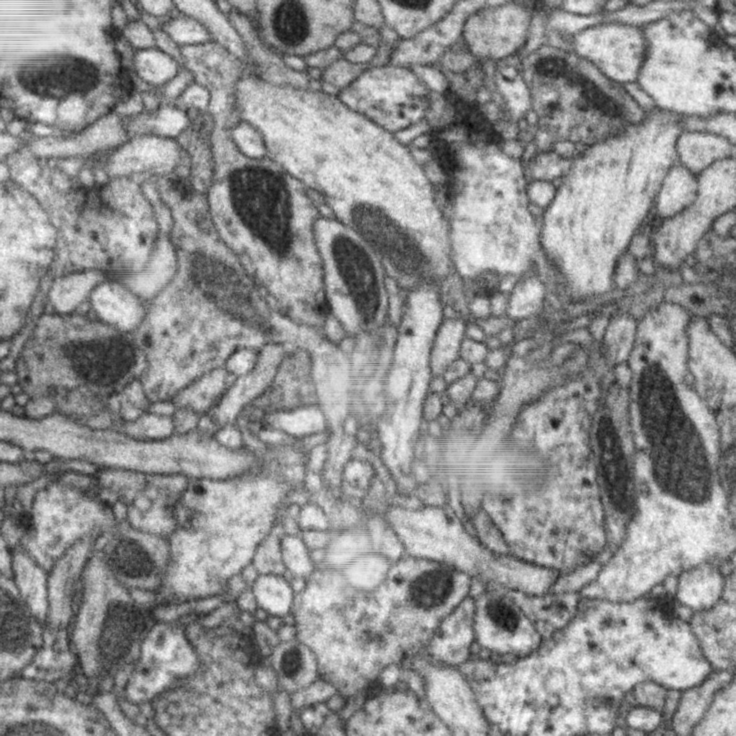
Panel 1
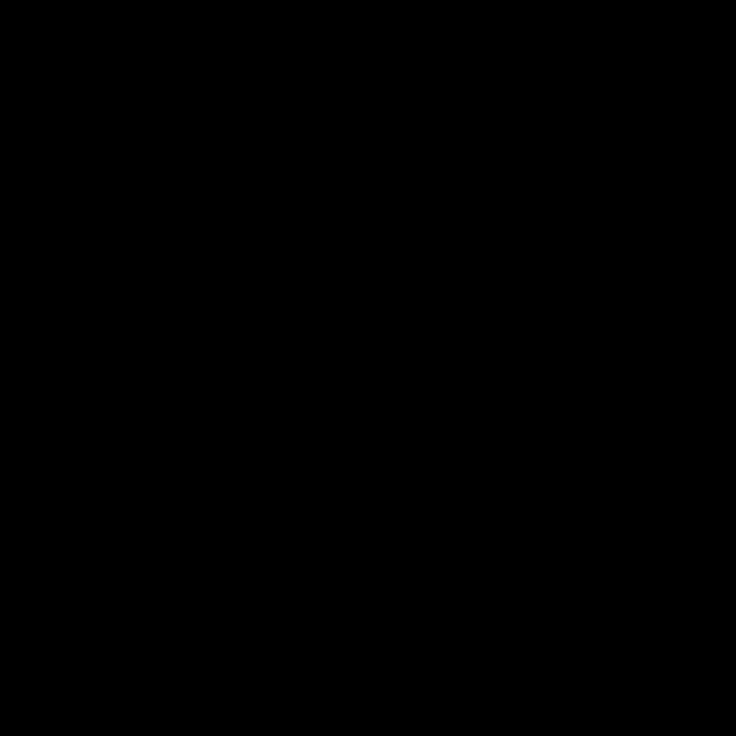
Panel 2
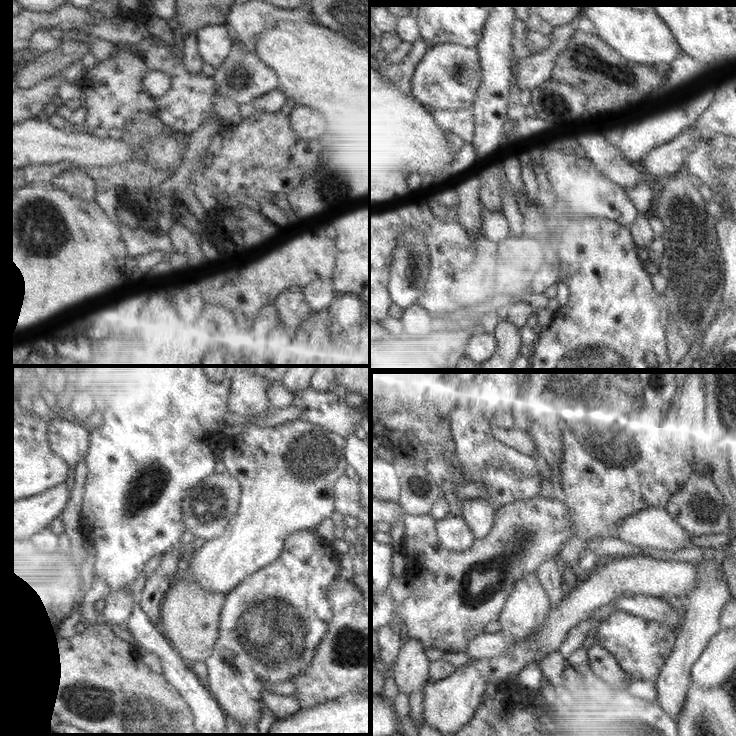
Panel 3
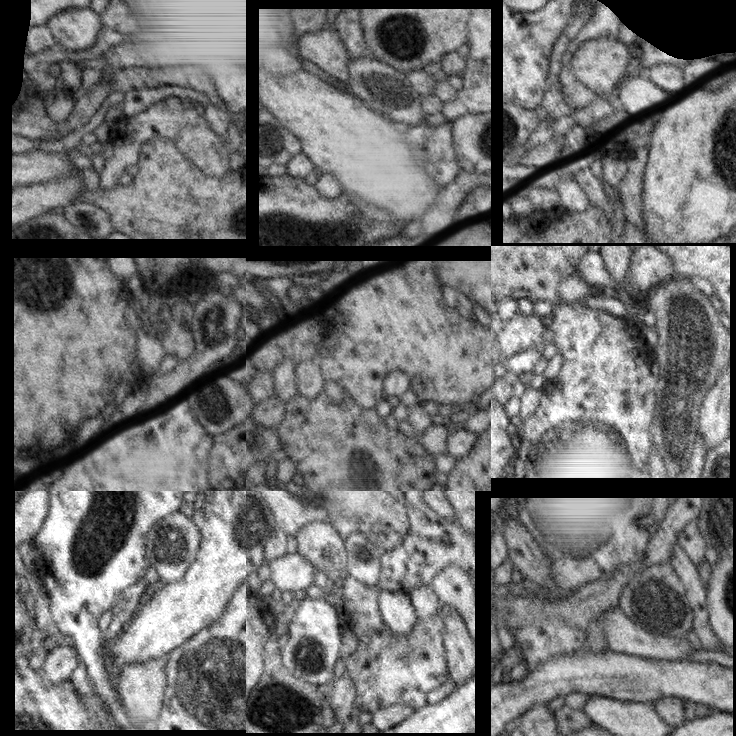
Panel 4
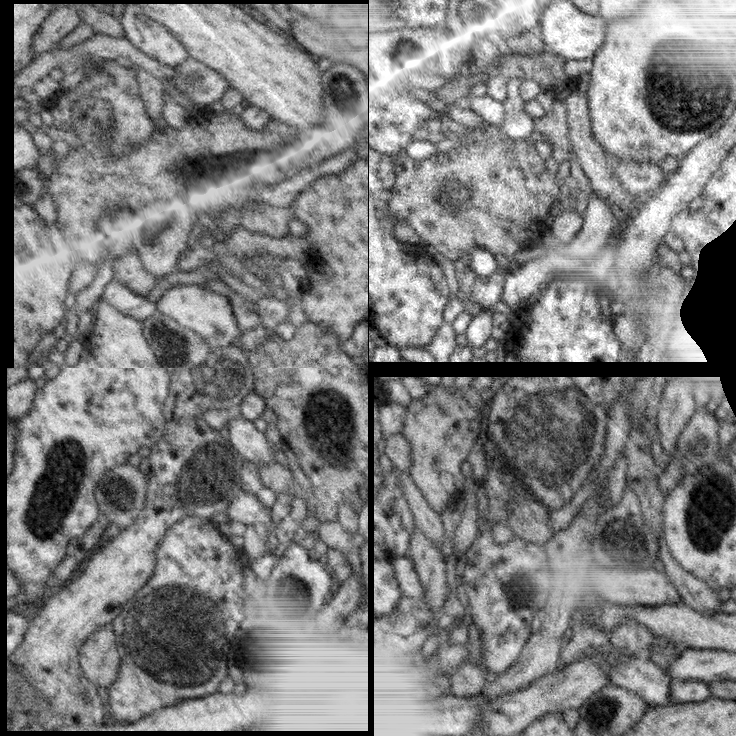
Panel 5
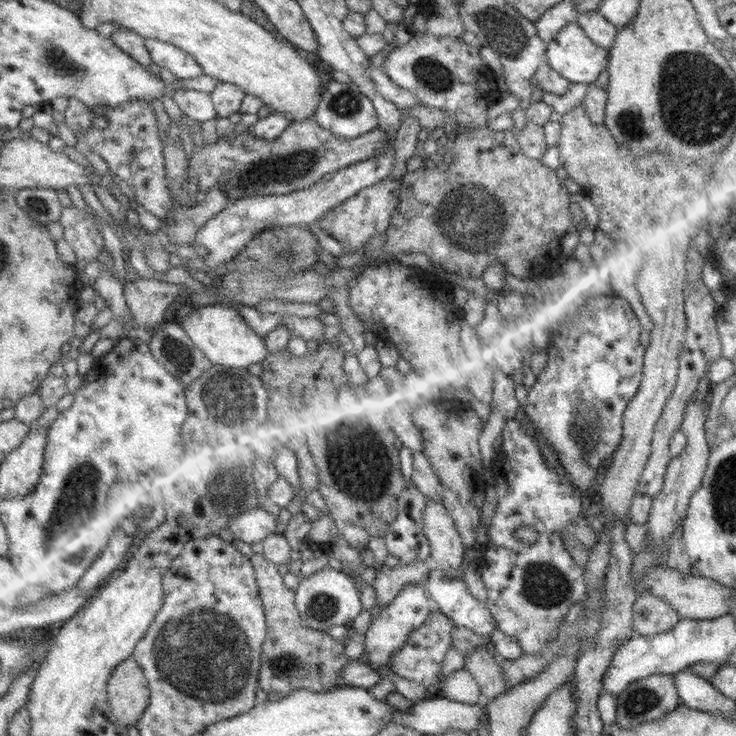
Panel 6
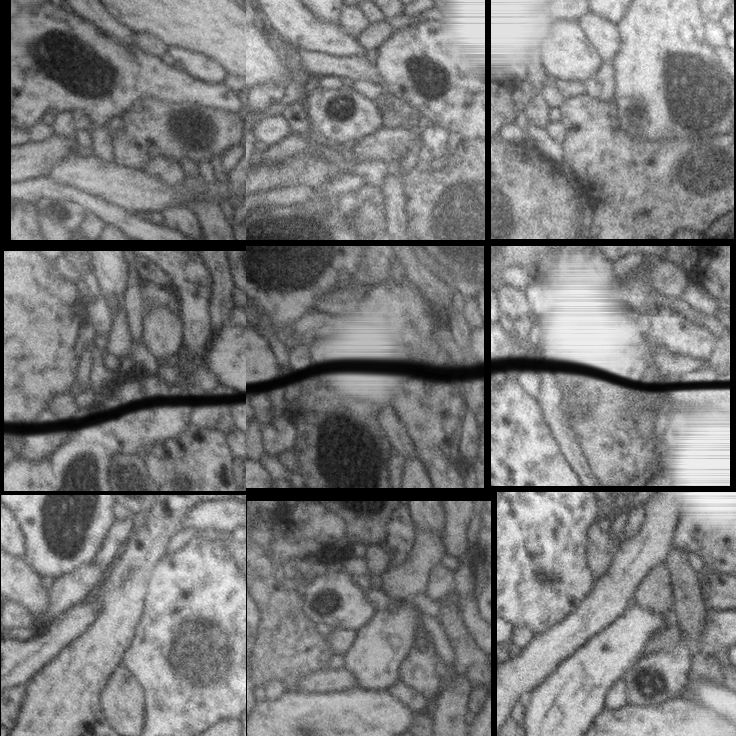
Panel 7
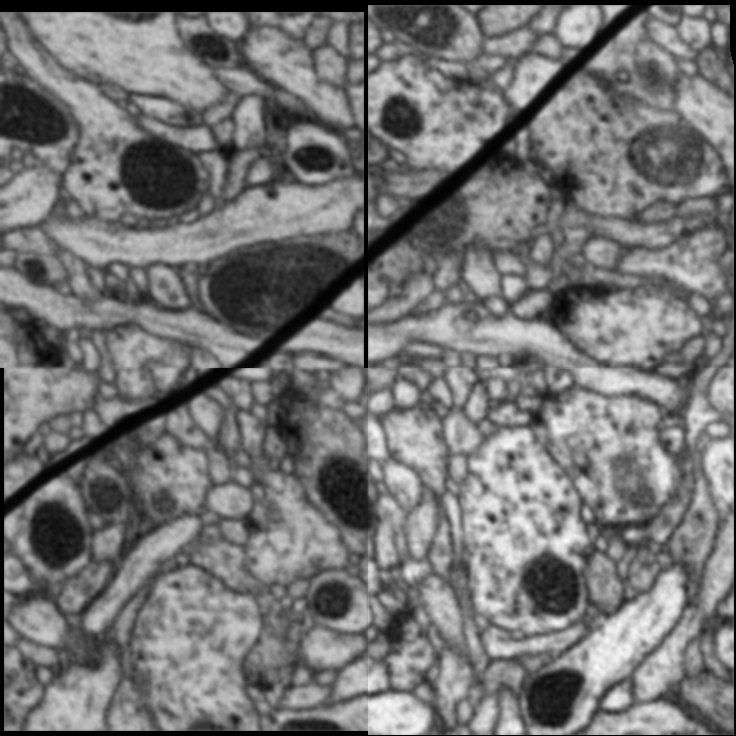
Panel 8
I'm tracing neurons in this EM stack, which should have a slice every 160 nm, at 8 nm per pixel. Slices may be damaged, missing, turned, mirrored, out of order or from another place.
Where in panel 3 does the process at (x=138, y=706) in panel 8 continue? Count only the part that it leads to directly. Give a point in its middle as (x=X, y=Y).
(x=190, y=617)

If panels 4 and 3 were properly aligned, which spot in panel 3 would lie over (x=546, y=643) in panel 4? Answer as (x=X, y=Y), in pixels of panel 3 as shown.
(x=597, y=551)

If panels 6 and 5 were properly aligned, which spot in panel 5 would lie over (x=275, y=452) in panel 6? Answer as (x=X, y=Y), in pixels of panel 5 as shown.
(x=252, y=435)

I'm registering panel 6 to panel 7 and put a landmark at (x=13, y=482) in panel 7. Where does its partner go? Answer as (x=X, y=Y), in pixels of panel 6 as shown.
(x=5, y=496)

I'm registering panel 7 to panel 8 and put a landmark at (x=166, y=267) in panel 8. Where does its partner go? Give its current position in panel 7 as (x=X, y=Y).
(x=195, y=220)

